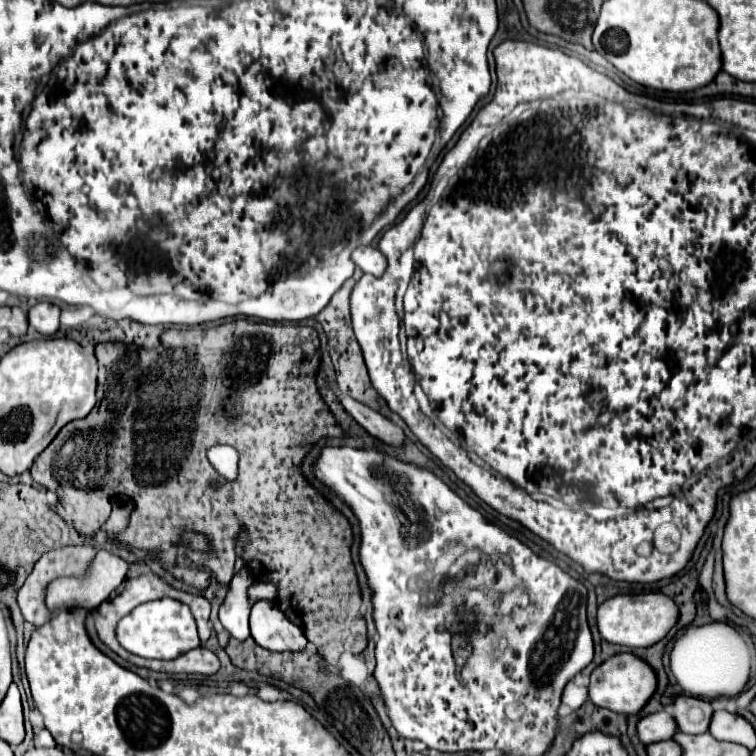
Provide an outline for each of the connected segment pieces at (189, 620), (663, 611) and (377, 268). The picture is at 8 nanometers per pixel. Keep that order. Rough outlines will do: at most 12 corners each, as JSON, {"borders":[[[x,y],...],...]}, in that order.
{"borders":[[[171,598],[133,608],[117,640],[141,658],[201,646],[189,608]],[[659,592],[619,594],[597,610],[611,644],[649,648],[679,610]],[[371,246],[355,248],[351,260],[365,274],[381,276],[385,256]]]}

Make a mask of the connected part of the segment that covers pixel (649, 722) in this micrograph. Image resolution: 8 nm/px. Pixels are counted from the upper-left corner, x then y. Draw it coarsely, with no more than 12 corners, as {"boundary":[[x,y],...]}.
{"boundary":[[669,712],[639,720],[643,744],[669,740],[677,732]]}

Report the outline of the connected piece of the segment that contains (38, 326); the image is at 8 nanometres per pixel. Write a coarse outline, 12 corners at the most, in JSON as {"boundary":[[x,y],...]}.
{"boundary":[[39,302],[29,326],[43,336],[59,330],[59,306]]}

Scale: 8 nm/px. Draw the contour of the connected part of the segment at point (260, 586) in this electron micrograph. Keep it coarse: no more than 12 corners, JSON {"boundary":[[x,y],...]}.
{"boundary":[[255,580],[247,588],[249,602],[275,600],[273,584]]}

